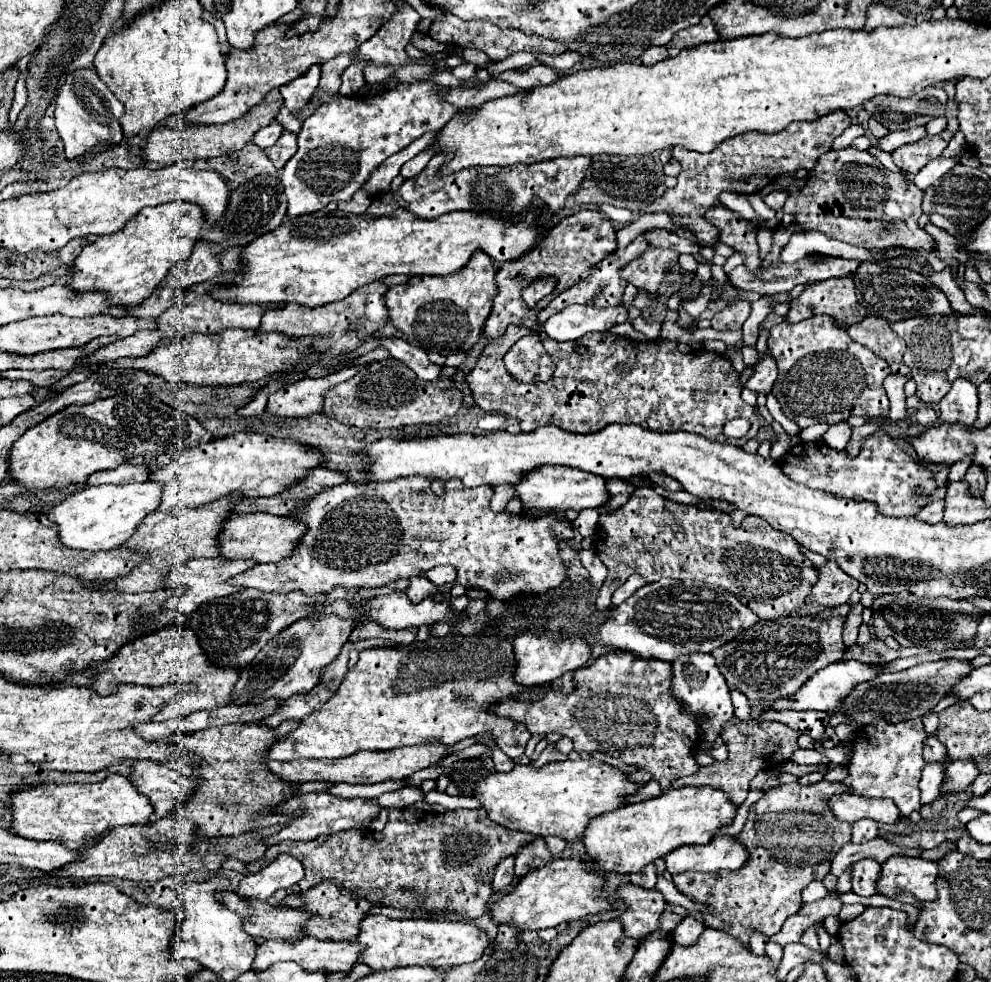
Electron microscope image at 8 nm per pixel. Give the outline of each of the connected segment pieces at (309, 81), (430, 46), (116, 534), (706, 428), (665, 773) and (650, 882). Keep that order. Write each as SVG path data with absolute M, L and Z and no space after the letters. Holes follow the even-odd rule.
M312 66L304 76L292 80L290 84L280 86L280 94L284 98L286 108L294 114L296 110L304 108L308 98L314 94L316 86L320 82L320 66Z
M414 32L414 36L412 36L412 42L414 42L416 48L420 48L420 50L424 50L424 52L428 52L428 54L442 54L442 52L446 50L444 44L438 44L438 42L432 40L432 38L420 38L420 34L416 34L416 32Z
M142 482L142 484L104 484L104 486L88 486L72 496L68 496L62 504L50 508L46 512L52 522L58 524L60 540L74 550L112 550L128 542L128 538L138 530L144 518L156 510L162 502L162 486L160 482Z
M509 325L504 336L490 342L482 356L476 362L476 368L468 376L470 390L474 394L474 402L494 414L512 416L520 422L524 432L532 432L538 426L554 424L568 432L598 432L608 424L638 424L646 430L654 432L694 432L700 434L712 442L730 442L722 428L732 418L746 418L750 422L750 430L746 436L740 438L740 446L756 436L758 432L758 416L750 406L740 398L742 384L738 382L740 374L732 368L730 360L724 354L716 352L686 352L682 354L678 350L678 340L648 340L648 342L636 342L630 338L616 336L612 332L608 334L586 334L584 338L576 342L556 342L542 334L542 342L546 352L556 360L556 374L546 382L536 384L524 384L514 380L508 370L504 368L503 357L506 352L516 344L518 340L528 335L530 330L524 326ZM584 346L588 348L586 354L578 354L576 348Z
M610 652L594 660L592 666L574 672L572 694L546 688L546 696L534 704L522 700L506 700L492 710L504 718L524 722L532 734L558 732L574 742L580 752L606 752L628 764L638 764L640 770L652 774L662 790L668 790L672 780L698 772L692 754L694 738L688 730L698 730L694 714L682 712L682 706L670 694L672 664L664 660L636 658L628 652Z
M648 864L644 870L640 870L636 874L630 874L630 882L638 884L638 886L644 886L648 890L654 888L656 886L656 866Z

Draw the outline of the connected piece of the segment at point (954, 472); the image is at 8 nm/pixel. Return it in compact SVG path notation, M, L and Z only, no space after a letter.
M970 456L968 458L962 458L956 464L952 464L950 466L950 472L948 472L948 480L964 480L964 474L970 468L970 464L972 464L972 458Z

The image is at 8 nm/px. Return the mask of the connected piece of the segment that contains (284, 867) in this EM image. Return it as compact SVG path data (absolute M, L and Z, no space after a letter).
M282 854L276 862L268 864L258 874L242 878L238 896L244 900L268 900L276 890L288 890L304 878L304 868L294 856Z

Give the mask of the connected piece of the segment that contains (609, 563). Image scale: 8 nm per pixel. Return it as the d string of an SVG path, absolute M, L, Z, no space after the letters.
M640 488L620 510L600 516L600 538L596 540L596 554L608 568L604 586L600 588L600 610L610 608L610 598L618 586L632 574L642 574L648 582L660 578L678 580L700 580L714 586L722 586L732 592L740 602L744 602L758 618L778 618L788 616L804 598L808 590L816 584L816 568L812 562L800 554L800 544L788 534L772 530L762 518L746 516L740 526L734 526L728 514L698 510L694 506L680 506L672 500L658 496L652 488Z

